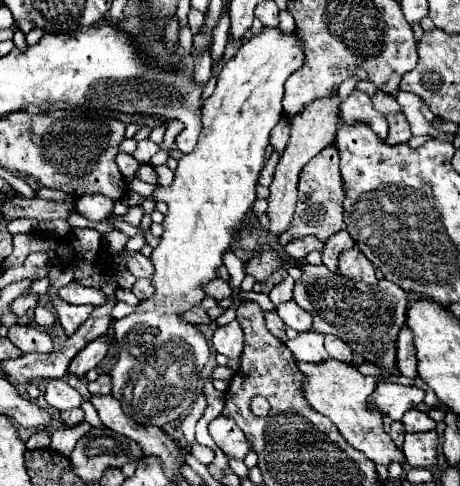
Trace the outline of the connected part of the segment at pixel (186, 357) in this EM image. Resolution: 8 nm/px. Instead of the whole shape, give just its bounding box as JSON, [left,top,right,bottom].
[111,27,303,427]

